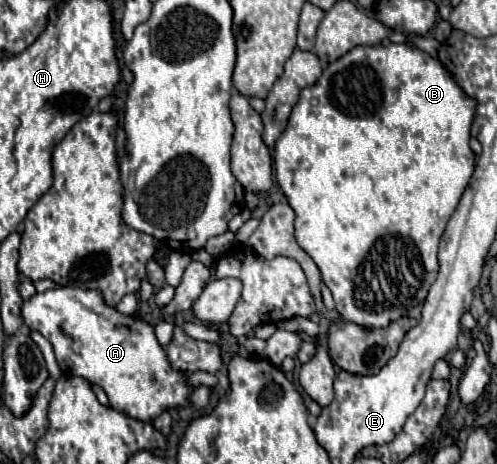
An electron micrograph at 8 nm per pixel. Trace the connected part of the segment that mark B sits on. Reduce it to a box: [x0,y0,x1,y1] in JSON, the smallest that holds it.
[274,43,474,329]

